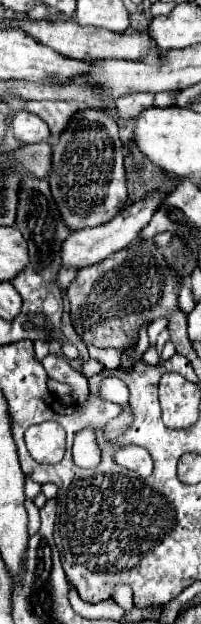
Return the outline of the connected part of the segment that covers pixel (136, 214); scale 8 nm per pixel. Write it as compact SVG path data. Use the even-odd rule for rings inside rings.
M155 189L153 191L153 197L147 199L147 201L139 201L131 207L125 207L113 221L105 223L105 225L99 225L99 227L91 227L91 229L81 229L81 231L73 231L63 247L61 247L61 265L63 267L73 267L73 269L83 269L83 267L89 267L89 265L95 265L99 261L103 261L105 257L109 257L111 253L127 247L135 237L137 233L149 223L149 219L153 217L153 211L159 207L159 203L163 201L163 195L165 191L163 189Z

